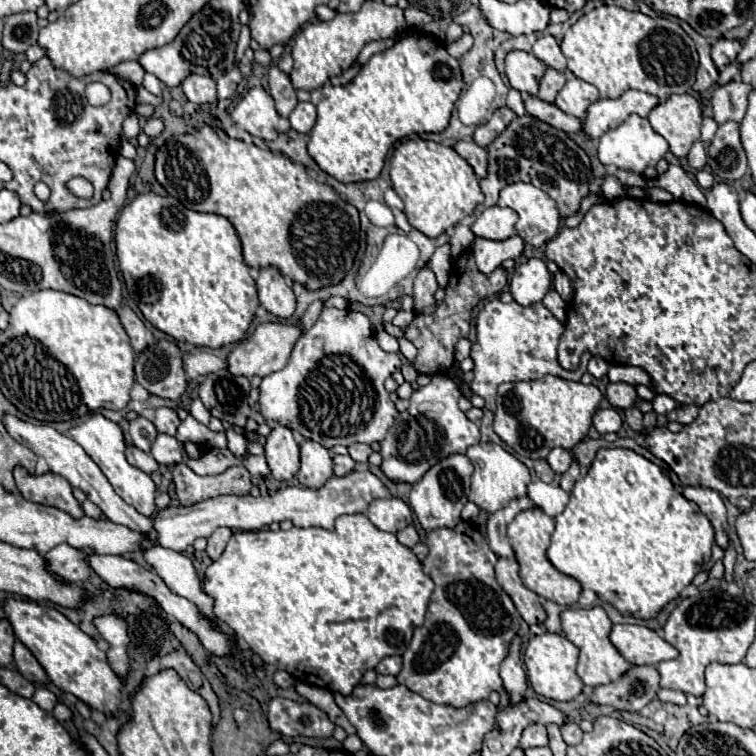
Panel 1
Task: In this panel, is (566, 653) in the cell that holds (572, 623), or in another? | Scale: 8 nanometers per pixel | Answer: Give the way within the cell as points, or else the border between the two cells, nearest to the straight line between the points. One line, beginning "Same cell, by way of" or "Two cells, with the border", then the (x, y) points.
Two cells, with the border (562, 633), (578, 648), (579, 653), (576, 671), (584, 685)

